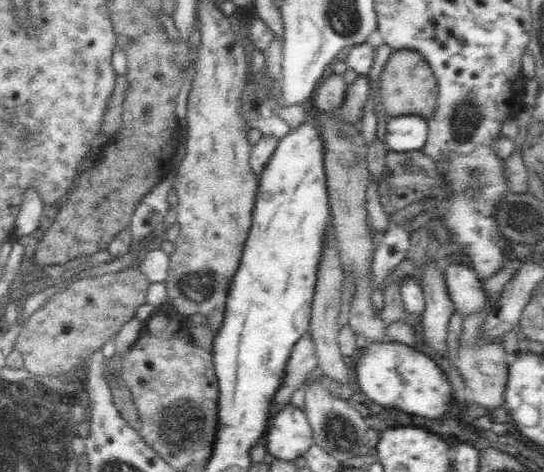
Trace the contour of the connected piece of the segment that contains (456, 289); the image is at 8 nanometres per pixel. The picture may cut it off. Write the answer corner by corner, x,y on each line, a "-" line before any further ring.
452,260
445,269
444,277
454,312
458,312
462,318
486,308
488,294
473,268

